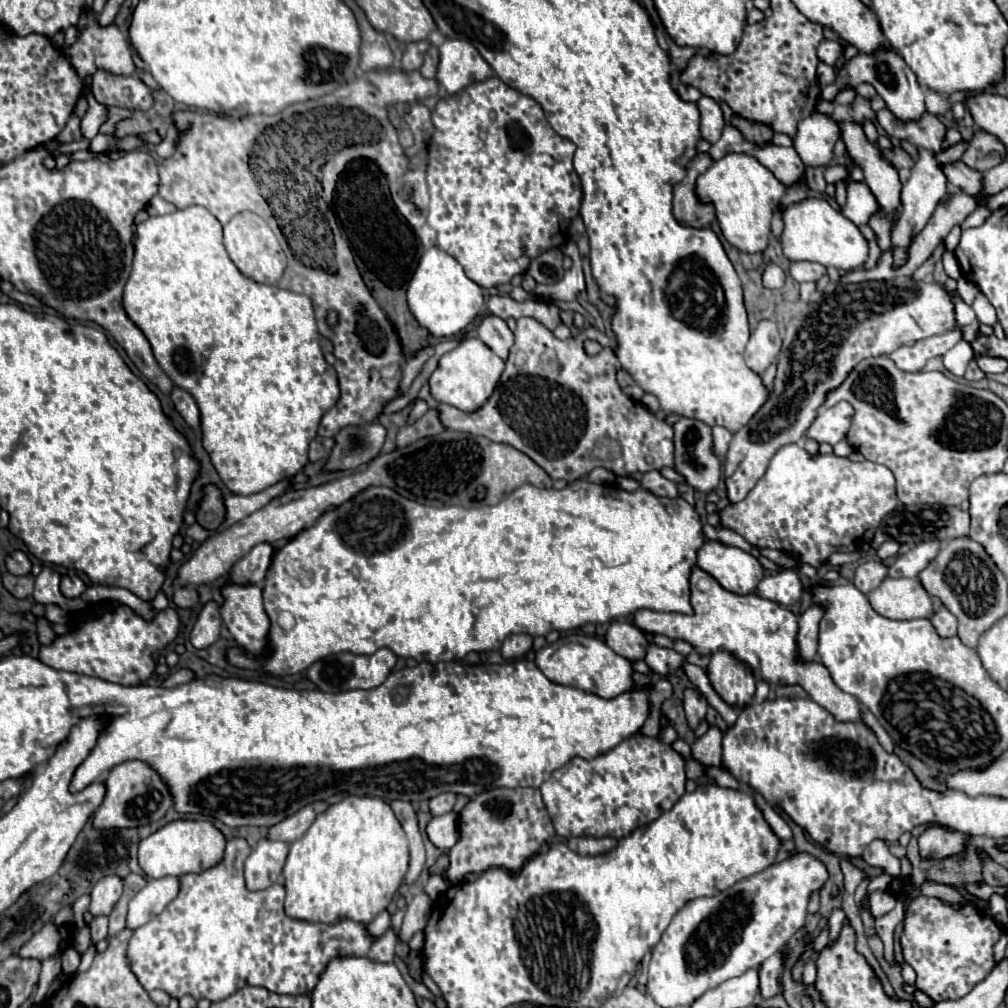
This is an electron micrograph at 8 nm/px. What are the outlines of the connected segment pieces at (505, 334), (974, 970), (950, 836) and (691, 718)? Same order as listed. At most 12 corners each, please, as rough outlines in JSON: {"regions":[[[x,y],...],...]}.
{"regions":[[[486,316],[478,338],[502,360],[514,344],[514,334],[498,316]],[[918,896],[902,948],[916,986],[958,1000],[992,972],[1002,930]],[[928,826],[918,838],[920,856],[964,854],[968,836]],[[696,688],[684,690],[684,712],[692,730],[708,702]]]}

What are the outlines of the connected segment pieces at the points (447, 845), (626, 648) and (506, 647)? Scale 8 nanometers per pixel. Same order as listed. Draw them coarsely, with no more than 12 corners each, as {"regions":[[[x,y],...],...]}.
{"regions":[[[458,814],[434,816],[426,828],[440,850],[450,850],[458,838]],[[616,620],[606,644],[630,662],[644,660],[650,642],[634,624]],[[514,634],[502,644],[506,660],[522,658],[532,650],[532,636]]]}

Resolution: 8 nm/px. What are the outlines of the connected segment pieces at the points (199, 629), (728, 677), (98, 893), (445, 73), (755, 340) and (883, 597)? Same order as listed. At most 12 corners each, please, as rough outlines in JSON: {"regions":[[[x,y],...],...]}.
{"regions":[[[208,602],[190,634],[194,648],[208,648],[222,628],[220,610]],[[714,652],[706,674],[726,704],[744,708],[756,690],[752,670]],[[106,876],[92,888],[90,914],[108,916],[122,896],[122,878]],[[446,38],[436,80],[448,94],[490,78],[470,42]],[[762,320],[744,352],[758,376],[776,362],[782,346],[776,324]],[[886,578],[868,594],[880,616],[930,618],[918,578]]]}

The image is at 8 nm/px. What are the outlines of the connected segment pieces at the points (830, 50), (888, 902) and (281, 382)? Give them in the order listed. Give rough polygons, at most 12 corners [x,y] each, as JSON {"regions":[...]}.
{"regions":[[[822,40],[818,58],[836,64],[842,56],[842,46],[834,40]],[[888,892],[870,894],[874,918],[894,908],[894,896]],[[202,206],[136,226],[122,306],[228,490],[298,474],[340,398],[310,298]]]}

